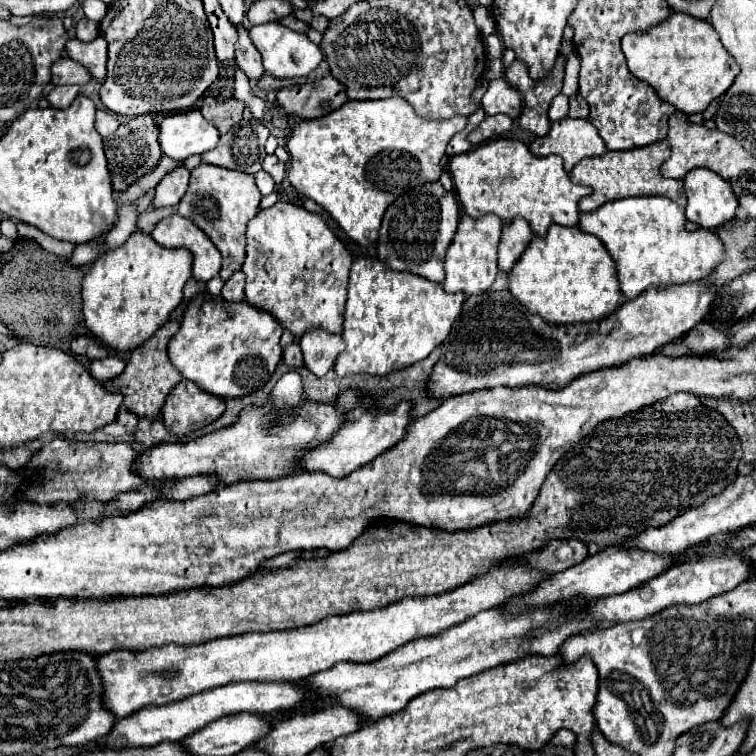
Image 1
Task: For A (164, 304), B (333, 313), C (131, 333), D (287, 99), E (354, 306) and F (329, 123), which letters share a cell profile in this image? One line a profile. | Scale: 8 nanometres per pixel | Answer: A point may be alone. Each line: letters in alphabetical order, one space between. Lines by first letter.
A C
B
D
E
F

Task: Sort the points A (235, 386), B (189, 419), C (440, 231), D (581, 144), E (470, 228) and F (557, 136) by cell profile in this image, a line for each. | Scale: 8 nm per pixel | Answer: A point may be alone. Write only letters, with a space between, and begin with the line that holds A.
A
B
C
D F
E

